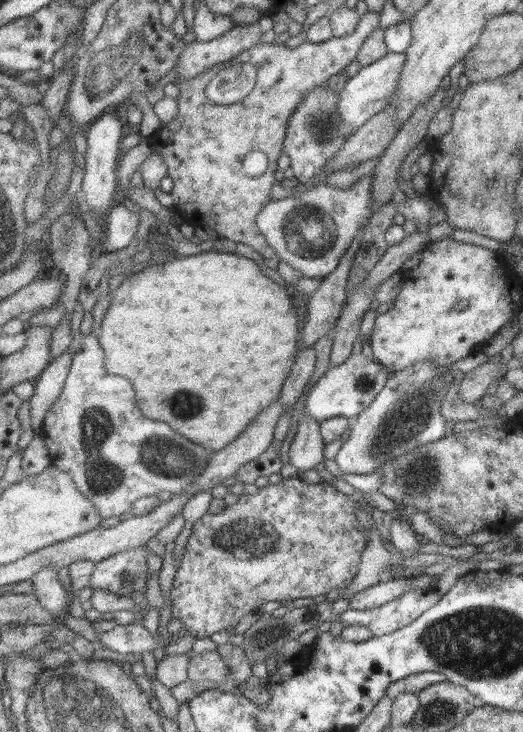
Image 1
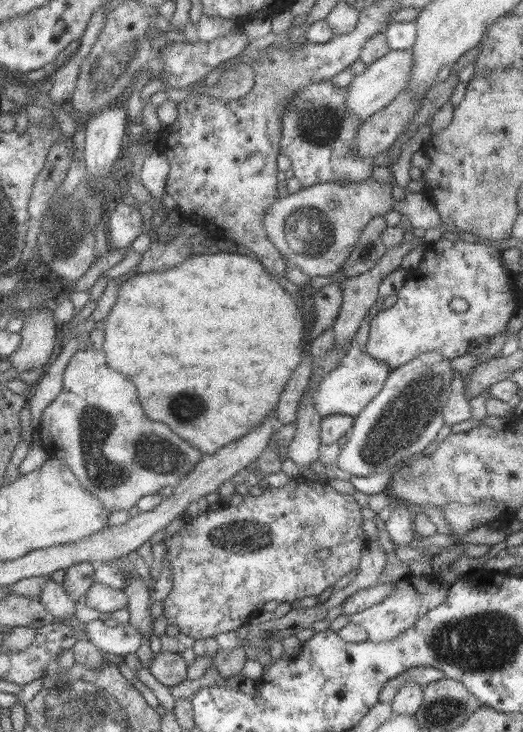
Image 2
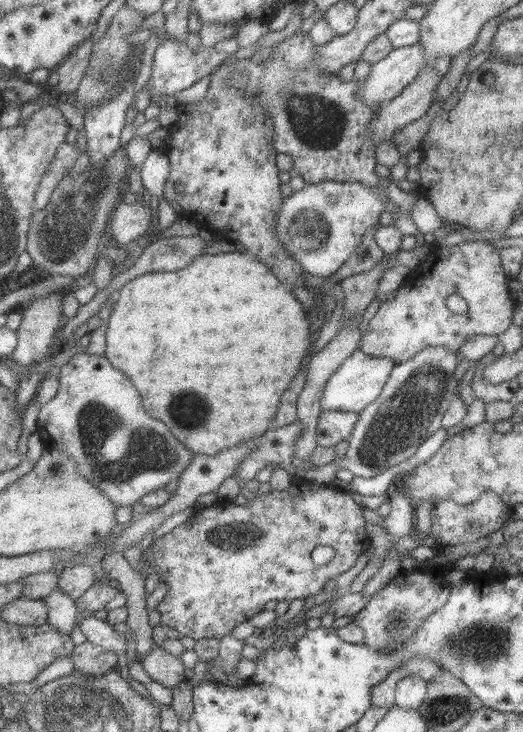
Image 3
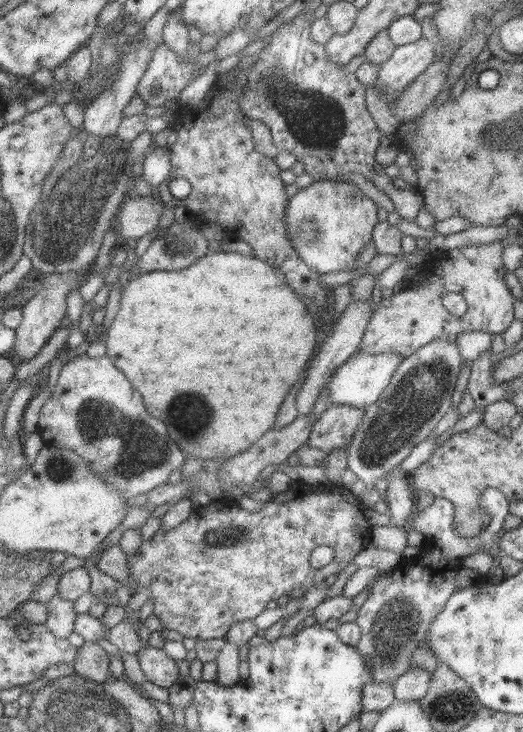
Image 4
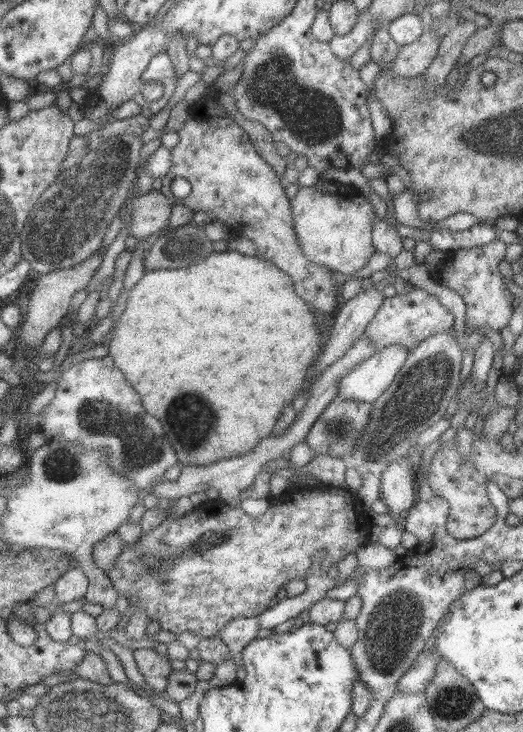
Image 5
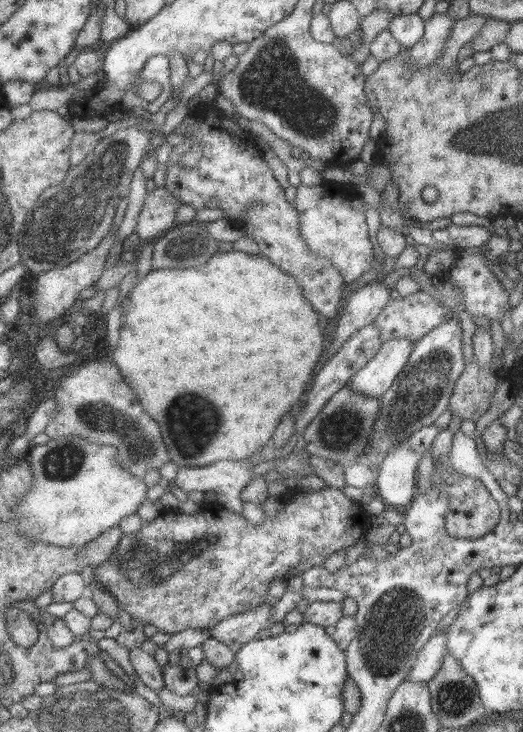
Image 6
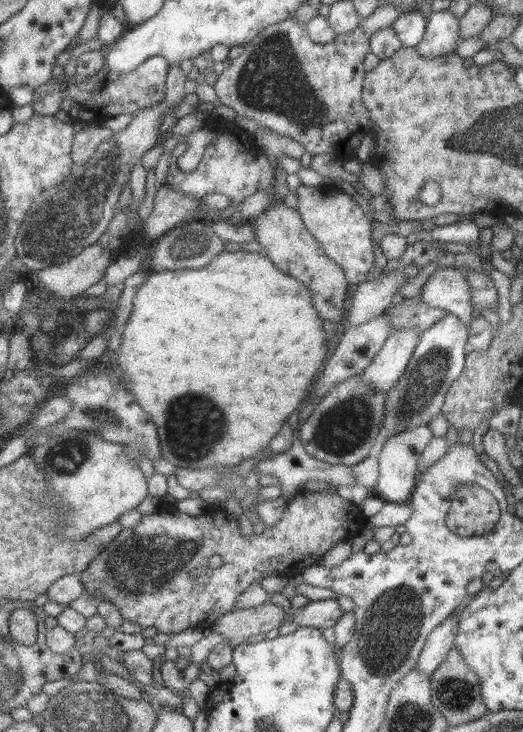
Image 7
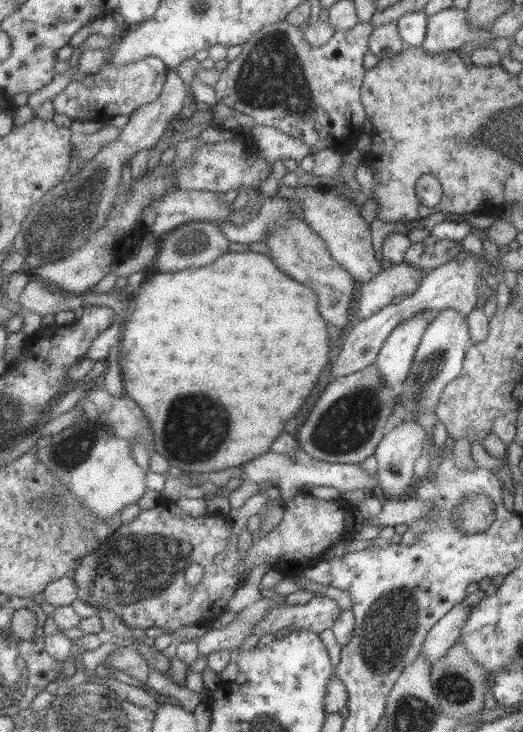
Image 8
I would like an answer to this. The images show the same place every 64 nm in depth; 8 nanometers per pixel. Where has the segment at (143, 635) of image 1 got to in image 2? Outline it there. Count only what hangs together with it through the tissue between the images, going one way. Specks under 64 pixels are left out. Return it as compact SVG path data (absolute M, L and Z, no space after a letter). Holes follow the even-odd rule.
M97 619L84 624L85 634L88 641L92 642L99 650L109 654L121 655L131 654L141 644L141 633L131 627L129 623L116 624L108 627L103 621Z

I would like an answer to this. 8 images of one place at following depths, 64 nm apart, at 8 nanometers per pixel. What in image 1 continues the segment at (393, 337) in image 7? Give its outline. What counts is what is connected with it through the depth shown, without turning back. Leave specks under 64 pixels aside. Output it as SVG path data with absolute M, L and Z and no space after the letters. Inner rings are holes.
M359 344L352 346L352 354L342 364L330 366L315 382L309 395L305 398L303 413L311 416L317 423L328 418L345 417L350 421L364 408L367 408L375 395L383 388L387 380L387 370L383 366L374 364L362 354L359 354ZM386 371L386 372L385 372Z

